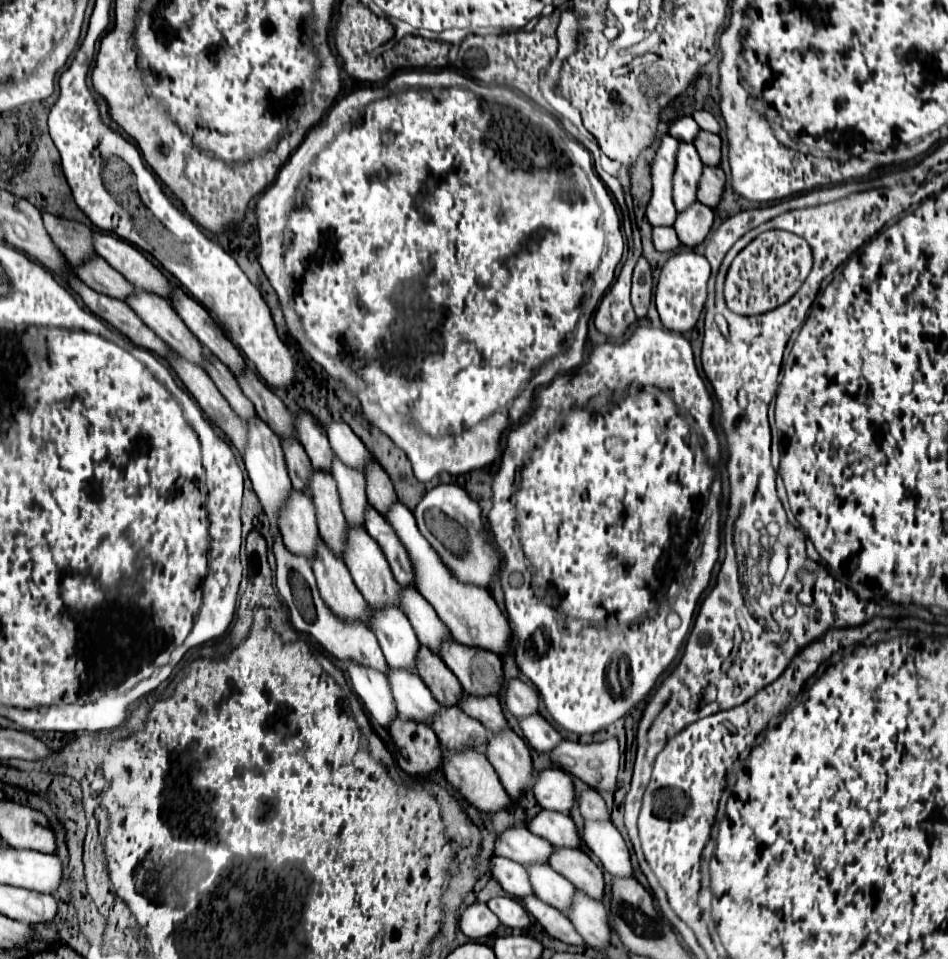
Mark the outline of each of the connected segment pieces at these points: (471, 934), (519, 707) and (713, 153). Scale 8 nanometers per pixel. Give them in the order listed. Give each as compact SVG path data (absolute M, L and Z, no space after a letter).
M473 901L467 905L459 917L459 927L469 939L479 939L491 935L499 927L499 919L485 903Z
M509 679L505 683L505 705L513 715L537 713L537 693L519 679Z
M701 129L697 133L693 145L699 151L699 157L705 165L719 165L719 159L721 159L721 139L719 139L719 135Z

